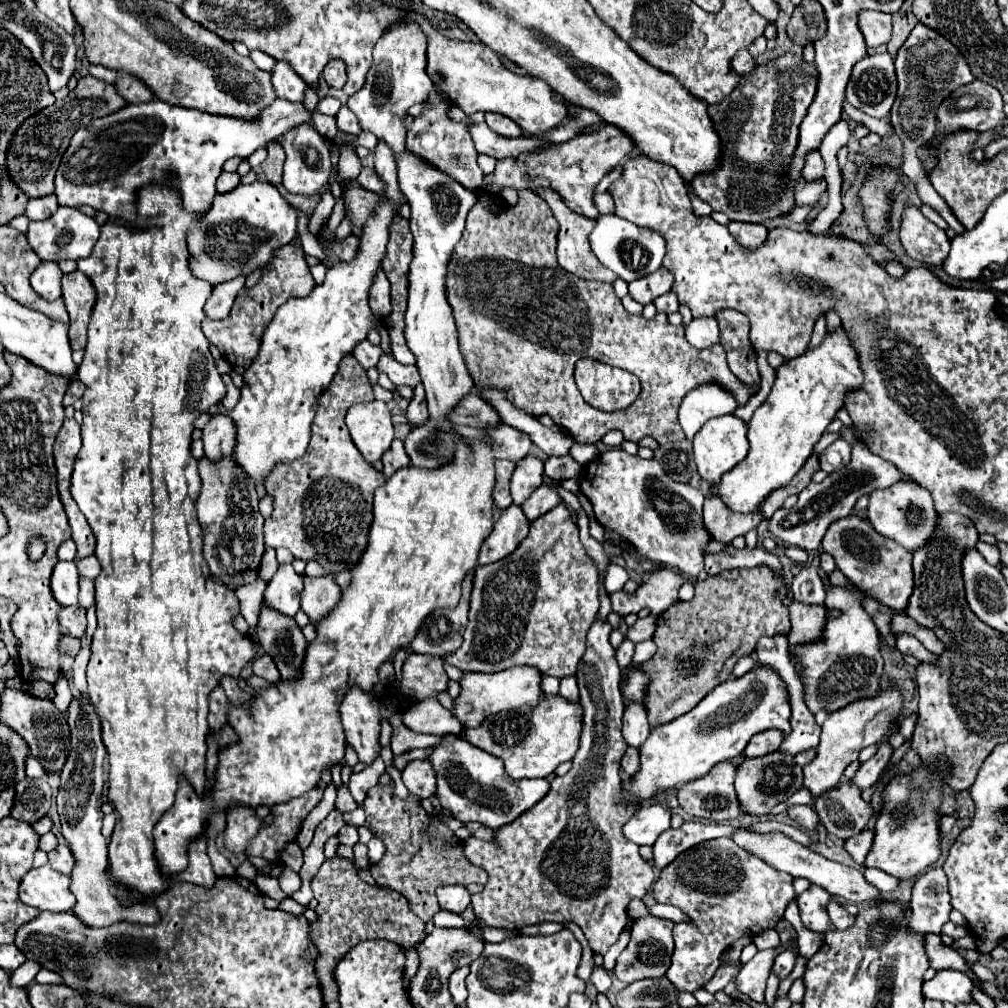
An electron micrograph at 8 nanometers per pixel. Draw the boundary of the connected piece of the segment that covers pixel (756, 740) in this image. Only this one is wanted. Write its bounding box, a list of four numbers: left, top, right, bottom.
[745,730,783,758]

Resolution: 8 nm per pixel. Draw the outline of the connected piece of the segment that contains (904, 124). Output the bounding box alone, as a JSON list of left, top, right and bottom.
[889,22,975,154]

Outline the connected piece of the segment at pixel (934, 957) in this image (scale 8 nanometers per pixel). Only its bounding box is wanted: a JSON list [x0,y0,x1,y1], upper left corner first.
[925,934,975,978]

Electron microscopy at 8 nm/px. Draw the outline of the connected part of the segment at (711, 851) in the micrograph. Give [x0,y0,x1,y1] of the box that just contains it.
[653,838,795,992]

